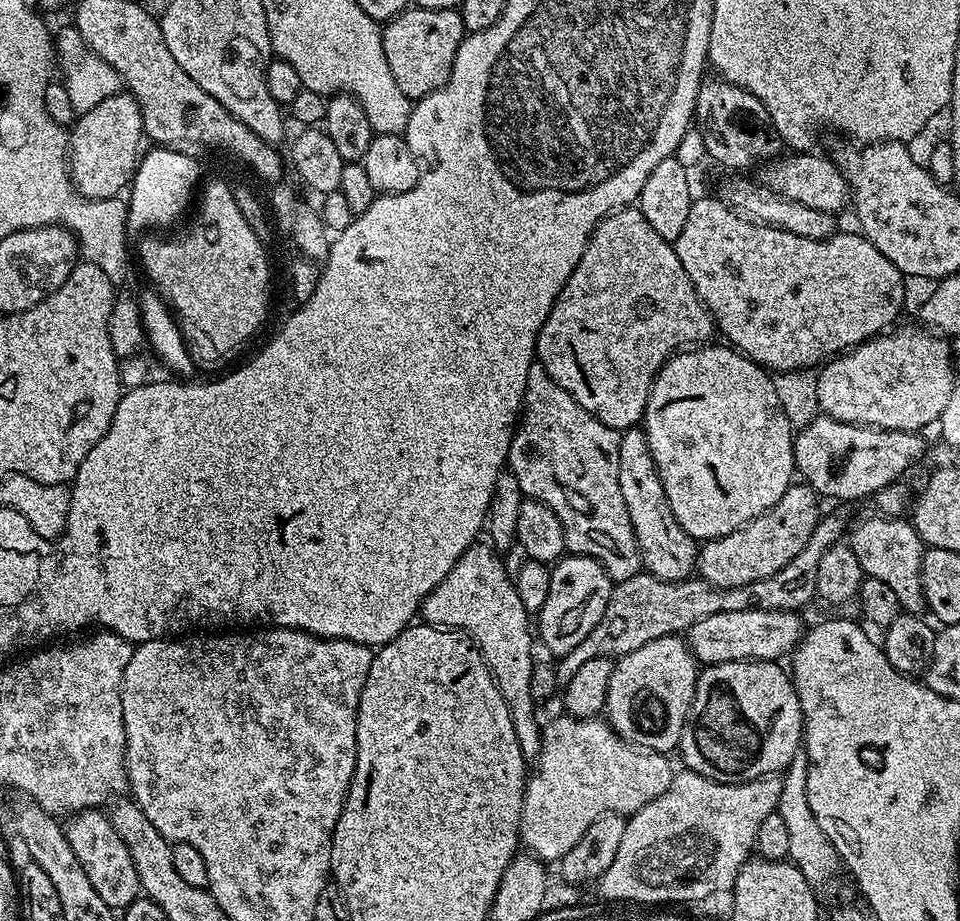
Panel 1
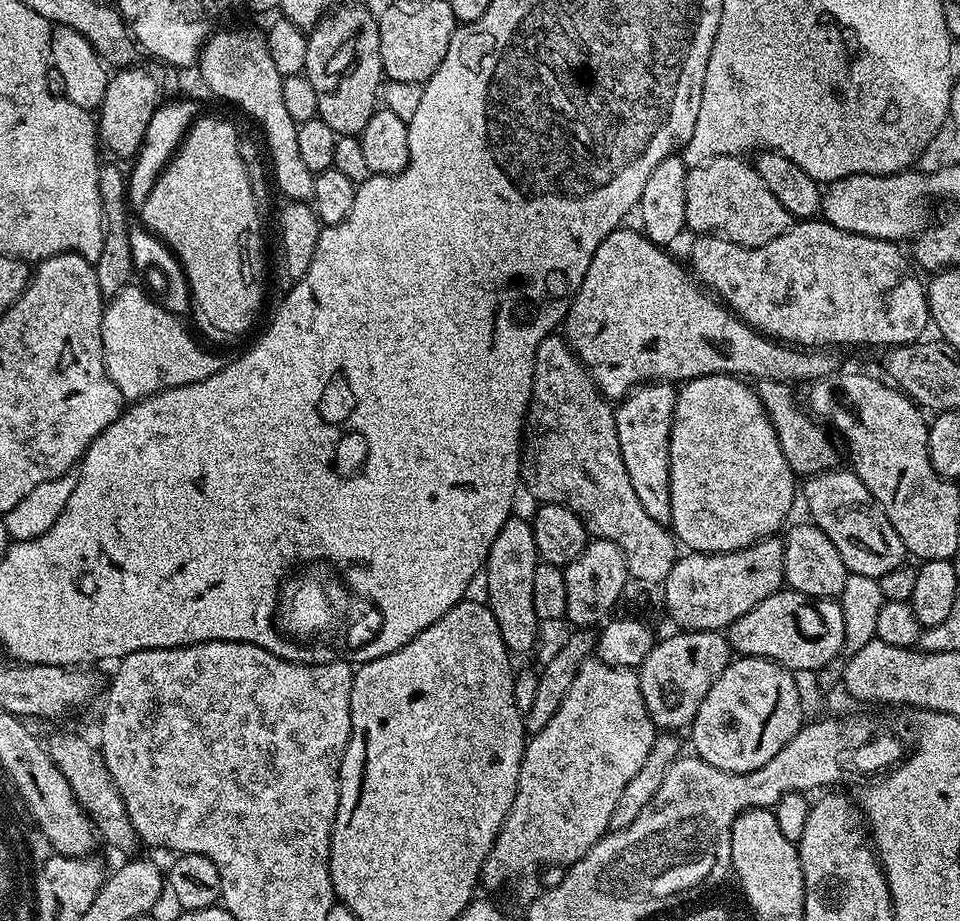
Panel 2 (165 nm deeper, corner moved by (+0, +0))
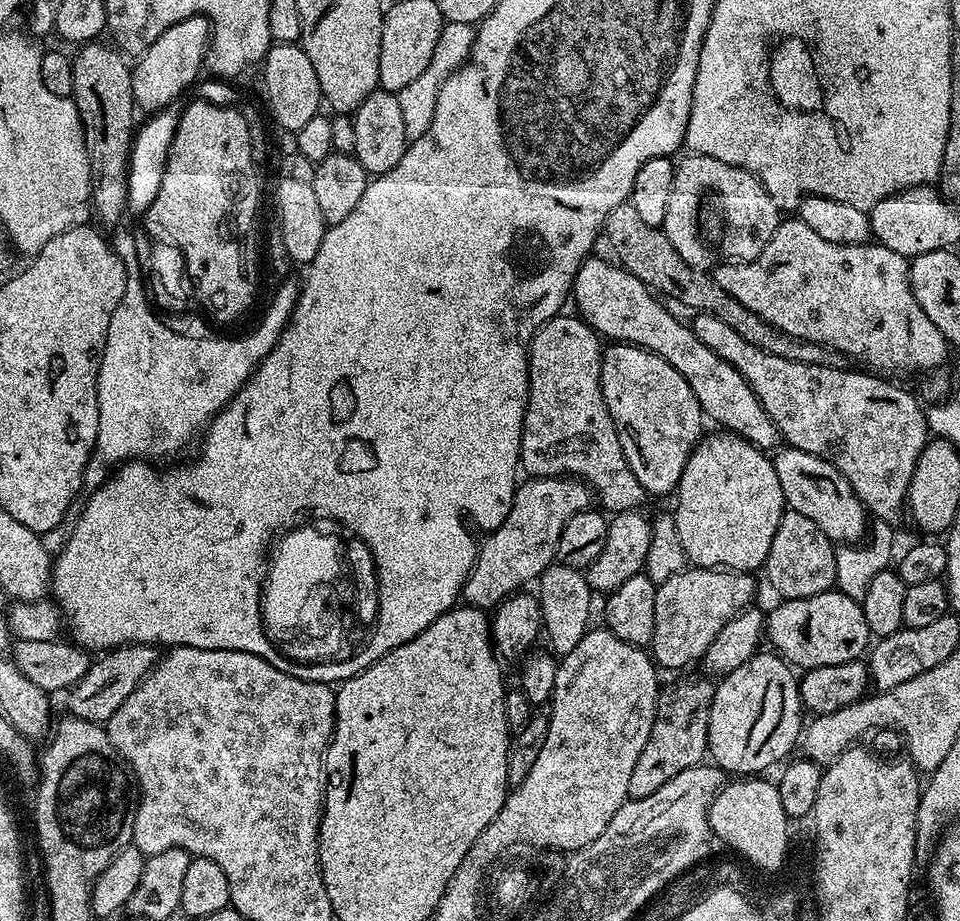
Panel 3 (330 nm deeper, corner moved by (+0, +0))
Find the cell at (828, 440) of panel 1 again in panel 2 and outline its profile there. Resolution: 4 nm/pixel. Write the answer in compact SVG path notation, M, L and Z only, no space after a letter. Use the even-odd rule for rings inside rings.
M757 380L754 387L774 426L774 434L778 434L778 446L782 446L782 454L786 454L786 462L793 474L800 478L807 478L837 467L836 448L832 445L833 437L829 429L823 423L813 419L802 404L802 409L800 409L800 404L796 401L795 394L792 393L791 383L778 380Z

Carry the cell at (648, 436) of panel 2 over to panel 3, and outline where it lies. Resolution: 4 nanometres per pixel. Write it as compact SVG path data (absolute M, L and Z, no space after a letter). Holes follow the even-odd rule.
M612 342L603 349L600 357L600 381L606 406L610 410L610 418L618 430L618 442L622 446L622 454L626 454L626 462L630 462L630 470L634 470L634 478L642 482L645 493L649 497L664 496L675 493L680 485L682 470L686 470L686 462L705 431L706 417L700 411L698 398L694 398L694 390L690 390L690 382L670 366L658 354L637 344Z

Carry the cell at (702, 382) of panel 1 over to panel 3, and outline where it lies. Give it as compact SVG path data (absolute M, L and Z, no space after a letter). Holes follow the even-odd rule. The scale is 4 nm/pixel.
M716 430L713 436L705 435L690 454L686 470L682 470L674 499L678 538L682 538L682 548L695 567L749 574L763 569L770 554L770 542L774 542L774 534L778 531L778 522L784 517L786 505L773 461L760 449L733 432Z

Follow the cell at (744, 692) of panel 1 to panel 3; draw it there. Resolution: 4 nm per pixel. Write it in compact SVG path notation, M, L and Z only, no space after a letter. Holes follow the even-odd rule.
M757 651L716 684L710 706L708 750L715 767L728 774L767 773L764 771L771 764L779 765L795 744L797 747L802 736L797 677L792 677L793 669L779 655L764 651Z

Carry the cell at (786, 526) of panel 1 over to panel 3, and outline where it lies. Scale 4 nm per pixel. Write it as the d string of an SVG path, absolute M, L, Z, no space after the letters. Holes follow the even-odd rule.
M689 566L683 572L656 585L654 598L654 634L650 655L661 669L684 668L703 661L706 650L718 630L753 603L756 596L755 575L729 572L719 568Z

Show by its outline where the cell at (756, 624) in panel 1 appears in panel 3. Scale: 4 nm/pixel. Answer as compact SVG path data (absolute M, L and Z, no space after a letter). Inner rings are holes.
M829 590L822 594L814 594L810 598L779 601L780 605L766 616L766 640L773 644L771 647L789 665L800 670L821 668L822 666L838 666L842 662L861 659L869 651L870 633L866 626L866 614L861 601L850 598L838 590Z

